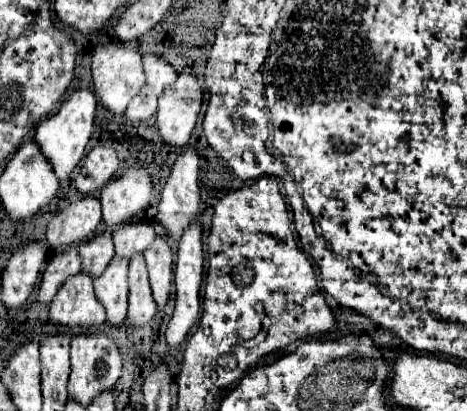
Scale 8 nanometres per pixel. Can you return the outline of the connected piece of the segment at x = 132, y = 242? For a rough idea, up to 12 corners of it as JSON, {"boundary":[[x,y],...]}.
{"boundary":[[149,223],[113,231],[115,255],[131,259],[153,243]]}

